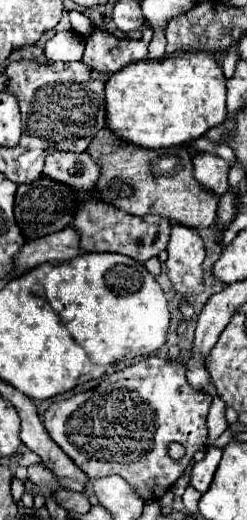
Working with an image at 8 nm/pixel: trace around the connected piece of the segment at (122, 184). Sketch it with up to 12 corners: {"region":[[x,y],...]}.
{"region":[[104,128],[88,146],[102,200],[196,230],[218,198],[184,146],[138,148]]}

